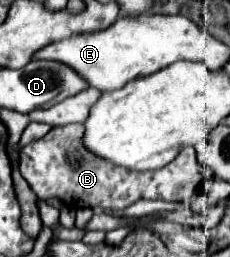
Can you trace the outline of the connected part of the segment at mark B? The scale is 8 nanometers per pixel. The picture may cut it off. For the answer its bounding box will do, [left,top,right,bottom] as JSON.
[19,125,199,209]

